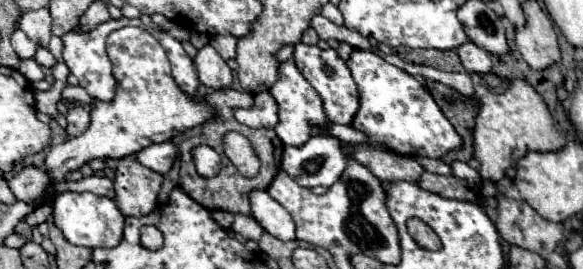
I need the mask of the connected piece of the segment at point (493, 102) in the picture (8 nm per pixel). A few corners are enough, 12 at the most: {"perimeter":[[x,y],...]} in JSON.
{"perimeter":[[470,73],[474,157],[498,181],[526,151],[566,137],[542,95],[514,79],[502,93]]}

